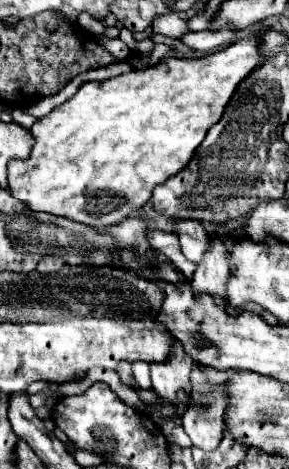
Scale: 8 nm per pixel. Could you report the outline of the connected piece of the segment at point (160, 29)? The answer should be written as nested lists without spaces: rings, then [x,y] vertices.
[[[161,16],[161,26],[151,26],[153,28],[153,36],[161,34],[161,36],[169,36],[169,38],[181,38],[187,32],[181,32],[181,18],[169,18],[169,16]]]

